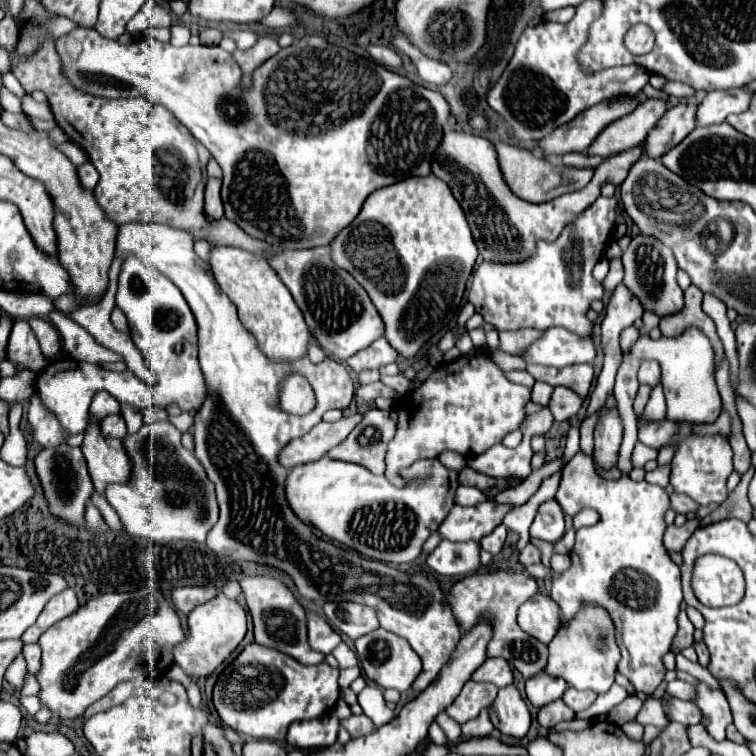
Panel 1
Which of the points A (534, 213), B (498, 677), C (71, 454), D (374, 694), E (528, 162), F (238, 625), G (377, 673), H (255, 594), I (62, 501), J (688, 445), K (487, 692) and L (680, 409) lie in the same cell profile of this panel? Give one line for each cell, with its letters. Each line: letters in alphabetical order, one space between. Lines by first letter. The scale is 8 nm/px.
A
B
C I
D
E
F
G
H
J
K
L

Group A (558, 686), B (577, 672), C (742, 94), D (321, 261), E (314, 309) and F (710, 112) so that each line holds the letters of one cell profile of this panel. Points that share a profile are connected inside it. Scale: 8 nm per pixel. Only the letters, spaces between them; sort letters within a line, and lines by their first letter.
A
B
C F
D E

